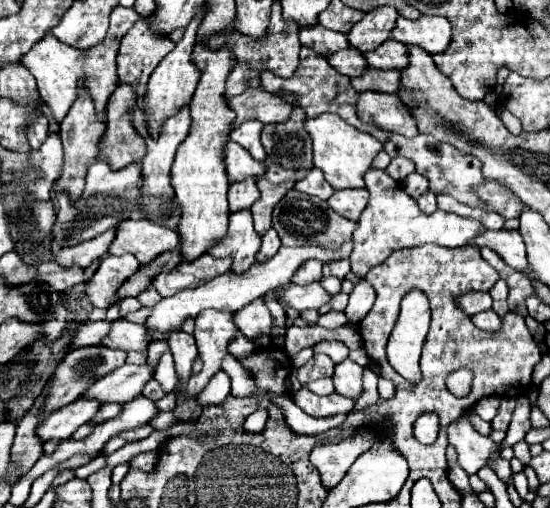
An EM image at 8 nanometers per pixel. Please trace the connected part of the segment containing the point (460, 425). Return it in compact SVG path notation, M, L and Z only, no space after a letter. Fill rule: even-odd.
M467 417L457 419L449 429L449 441L455 445L459 459L457 465L467 473L467 475L475 475L481 467L487 465L487 459L491 457L491 453L501 449L501 443L491 441L489 437L479 435L473 425L469 423Z

